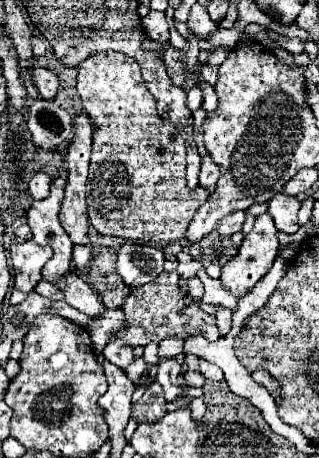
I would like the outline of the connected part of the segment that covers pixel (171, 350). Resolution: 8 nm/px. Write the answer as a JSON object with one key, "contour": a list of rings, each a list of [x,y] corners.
{"contour":[[[165,338],[159,342],[159,360],[165,360],[165,358],[177,358],[179,354],[183,352],[183,340],[177,340],[177,338]]]}

